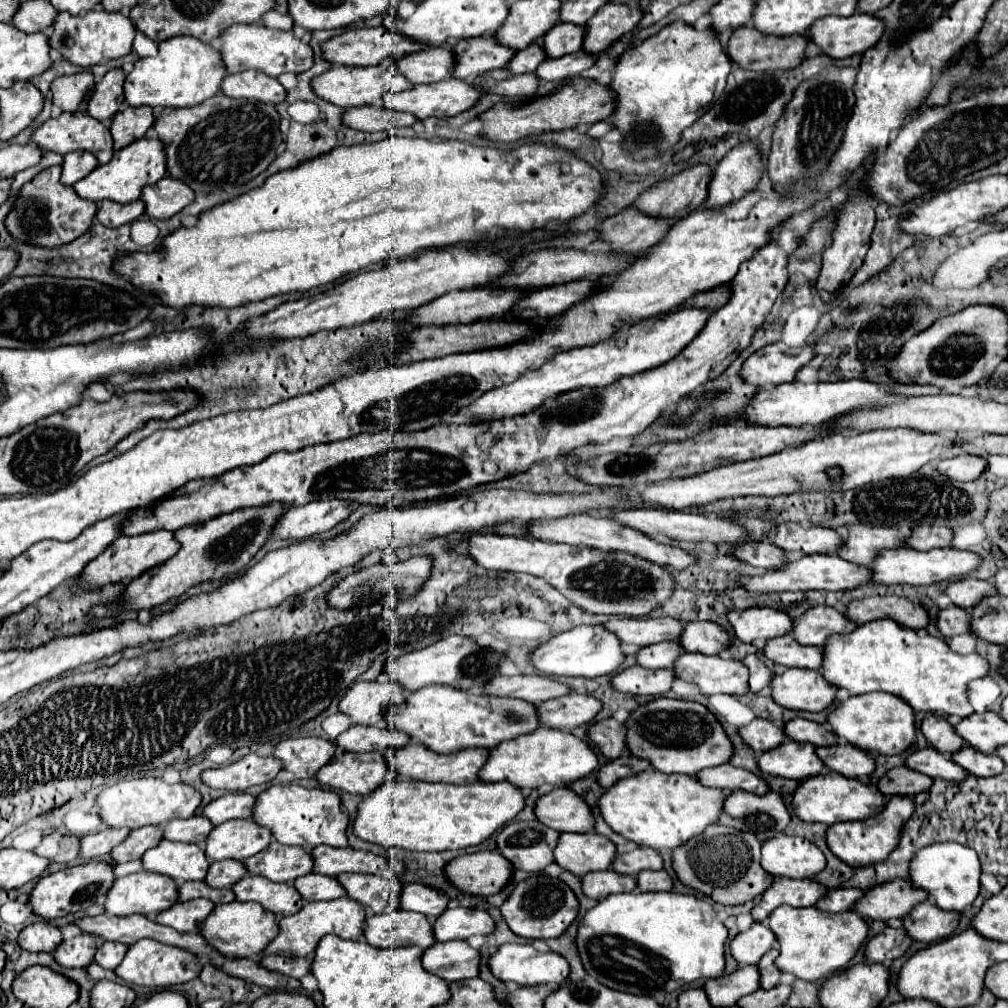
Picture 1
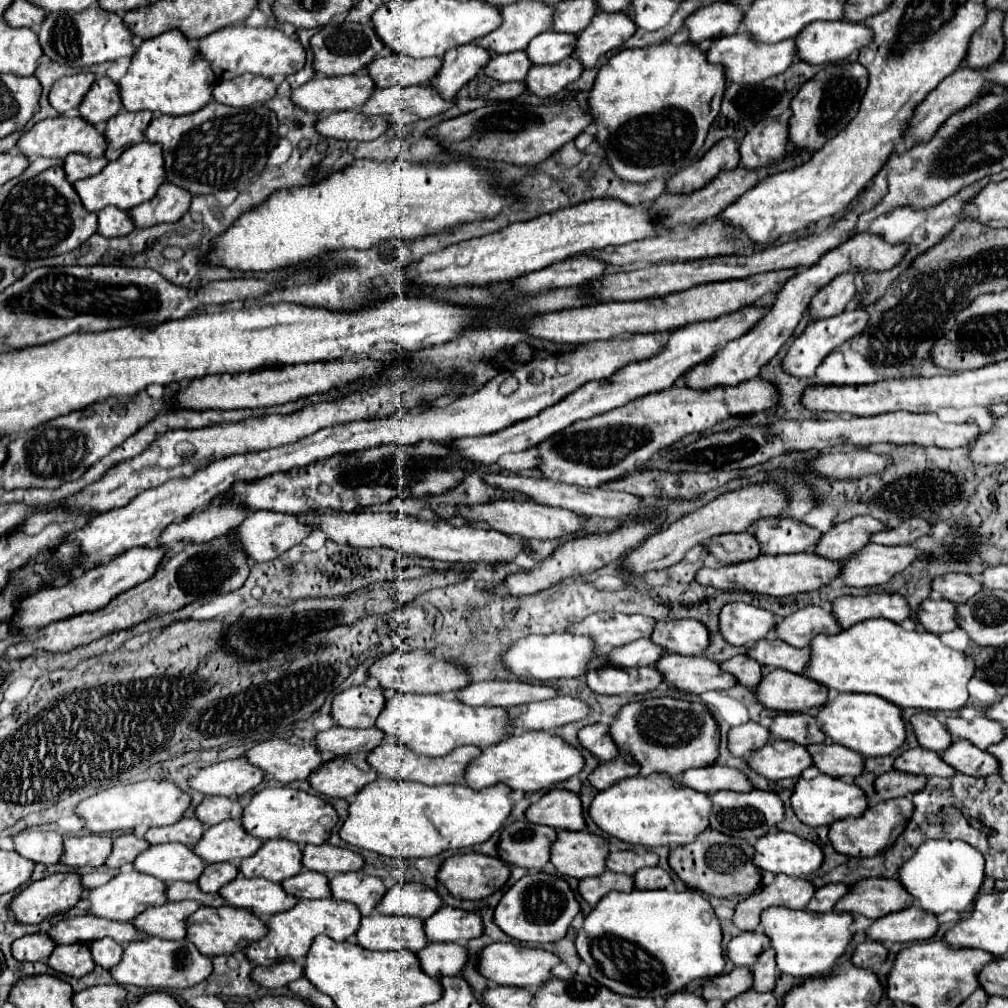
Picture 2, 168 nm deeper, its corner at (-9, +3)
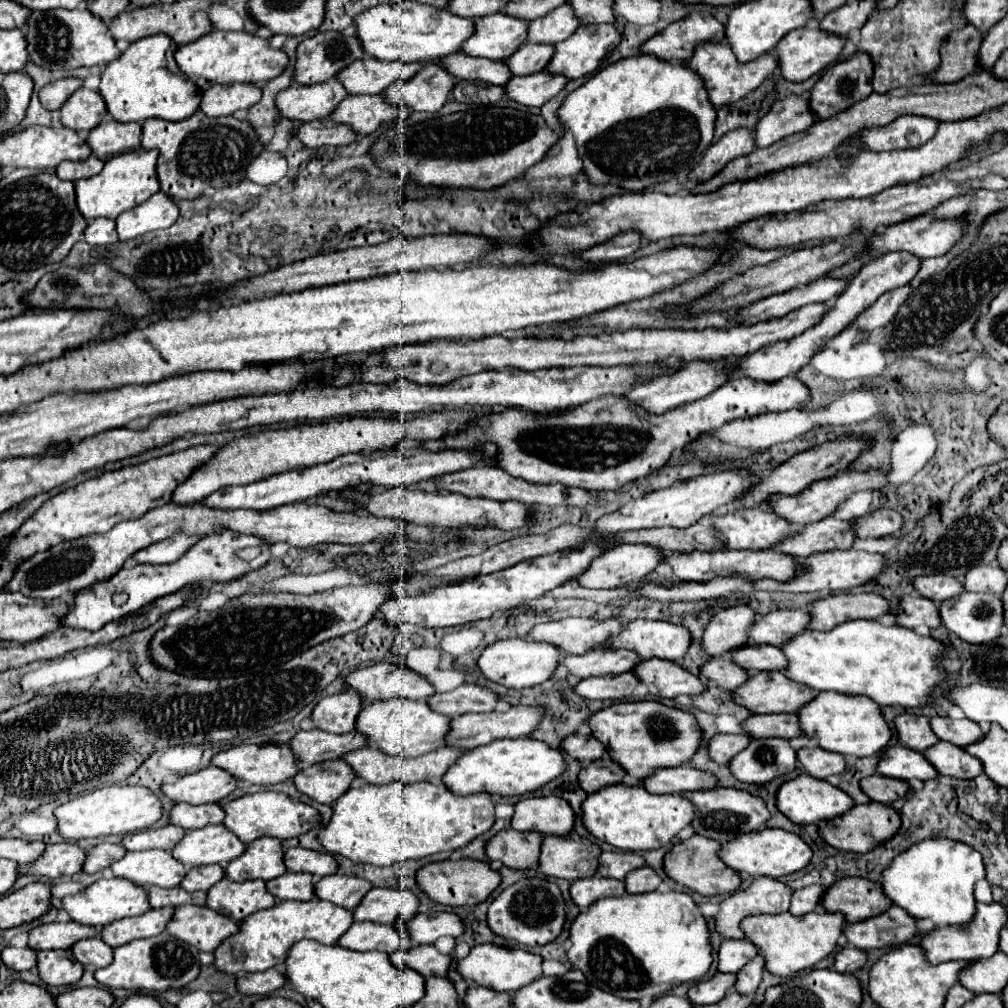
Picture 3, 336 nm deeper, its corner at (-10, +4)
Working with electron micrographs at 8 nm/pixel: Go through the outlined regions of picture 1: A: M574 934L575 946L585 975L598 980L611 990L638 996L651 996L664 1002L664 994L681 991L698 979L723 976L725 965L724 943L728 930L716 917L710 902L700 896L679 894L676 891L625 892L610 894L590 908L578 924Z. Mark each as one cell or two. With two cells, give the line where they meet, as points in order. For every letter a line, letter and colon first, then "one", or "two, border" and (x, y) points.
A: one

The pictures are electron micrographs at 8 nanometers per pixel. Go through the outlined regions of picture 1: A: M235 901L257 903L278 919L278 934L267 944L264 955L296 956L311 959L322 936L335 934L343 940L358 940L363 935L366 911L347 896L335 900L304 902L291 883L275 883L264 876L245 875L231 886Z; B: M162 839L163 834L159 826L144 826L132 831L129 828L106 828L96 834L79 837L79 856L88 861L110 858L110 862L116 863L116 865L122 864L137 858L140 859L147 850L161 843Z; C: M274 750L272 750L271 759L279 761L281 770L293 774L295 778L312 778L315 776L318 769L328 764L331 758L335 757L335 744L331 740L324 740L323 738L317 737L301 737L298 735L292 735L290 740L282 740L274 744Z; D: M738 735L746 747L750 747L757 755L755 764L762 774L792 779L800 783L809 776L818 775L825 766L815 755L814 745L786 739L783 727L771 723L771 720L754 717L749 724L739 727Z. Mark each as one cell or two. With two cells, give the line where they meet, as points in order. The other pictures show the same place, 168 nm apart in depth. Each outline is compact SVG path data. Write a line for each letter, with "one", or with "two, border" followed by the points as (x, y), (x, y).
A: two, border (304, 902), (294, 913), (285, 914), (278, 918)
B: two, border (130, 831), (107, 855), (108, 857)
C: one
D: two, border (786, 739), (771, 748), (757, 755)

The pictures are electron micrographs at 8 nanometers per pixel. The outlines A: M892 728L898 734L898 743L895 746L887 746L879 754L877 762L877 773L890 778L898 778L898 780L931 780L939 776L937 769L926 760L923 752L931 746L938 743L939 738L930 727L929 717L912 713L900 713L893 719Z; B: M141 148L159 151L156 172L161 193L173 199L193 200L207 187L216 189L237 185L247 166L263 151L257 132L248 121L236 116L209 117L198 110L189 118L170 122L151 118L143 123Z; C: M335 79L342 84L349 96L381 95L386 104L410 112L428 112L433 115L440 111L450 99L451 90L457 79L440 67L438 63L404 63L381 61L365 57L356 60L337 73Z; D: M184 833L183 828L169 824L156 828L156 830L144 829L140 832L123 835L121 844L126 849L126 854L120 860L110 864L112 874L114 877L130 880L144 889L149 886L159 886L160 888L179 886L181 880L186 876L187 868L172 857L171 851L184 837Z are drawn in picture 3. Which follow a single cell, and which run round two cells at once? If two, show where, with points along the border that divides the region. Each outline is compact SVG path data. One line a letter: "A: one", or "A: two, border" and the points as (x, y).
A: two, border (898, 743), (910, 747), (922, 753)
B: one
C: two, border (424, 64), (410, 77), (392, 83), (381, 95)
D: two, border (126, 851), (156, 848), (170, 852)

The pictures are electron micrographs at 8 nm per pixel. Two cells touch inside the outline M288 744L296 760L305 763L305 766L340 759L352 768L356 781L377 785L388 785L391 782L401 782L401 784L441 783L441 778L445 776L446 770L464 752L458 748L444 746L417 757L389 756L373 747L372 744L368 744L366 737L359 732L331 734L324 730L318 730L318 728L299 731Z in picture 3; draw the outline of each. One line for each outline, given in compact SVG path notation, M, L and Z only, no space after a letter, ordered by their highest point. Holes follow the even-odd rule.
M318 730L299 731L288 742L297 761L305 766L319 764L367 746L365 736L352 731L347 734L331 734Z
M367 744L364 748L359 748L359 750L340 756L339 759L352 768L354 777L358 782L377 785L388 785L391 782L401 782L401 784L412 784L415 782L441 783L441 778L445 776L446 770L453 762L456 762L456 759L463 752L458 748L444 746L427 754L422 754L422 756L401 757L389 756L373 747L372 744Z

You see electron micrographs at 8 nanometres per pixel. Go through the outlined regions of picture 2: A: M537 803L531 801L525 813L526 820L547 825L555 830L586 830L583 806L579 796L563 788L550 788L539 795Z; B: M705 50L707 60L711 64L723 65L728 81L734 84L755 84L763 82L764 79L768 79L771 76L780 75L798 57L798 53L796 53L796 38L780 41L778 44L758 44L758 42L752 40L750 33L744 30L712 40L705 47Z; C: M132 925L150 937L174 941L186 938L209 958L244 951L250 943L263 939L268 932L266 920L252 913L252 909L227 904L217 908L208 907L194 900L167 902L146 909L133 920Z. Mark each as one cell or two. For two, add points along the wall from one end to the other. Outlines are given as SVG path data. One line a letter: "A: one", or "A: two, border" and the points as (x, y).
A: one
B: one
C: two, border (204, 906), (199, 907), (186, 920), (186, 937)

